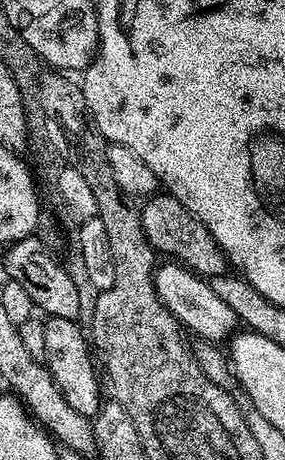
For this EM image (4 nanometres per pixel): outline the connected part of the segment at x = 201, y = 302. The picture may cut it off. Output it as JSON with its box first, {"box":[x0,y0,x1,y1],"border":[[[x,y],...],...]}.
{"box":[152,260,238,344],"border":[[[176,260],[165,262],[168,262],[165,266],[164,263],[157,265],[156,274],[152,279],[162,304],[176,317],[179,325],[185,331],[193,330],[200,340],[208,344],[223,343],[223,338],[231,339],[238,330],[238,319],[234,308],[230,308],[230,304],[224,303],[218,297],[218,292],[214,292],[212,285],[199,274],[193,273],[187,266],[181,265]]]}

